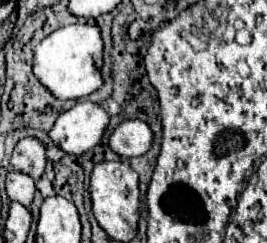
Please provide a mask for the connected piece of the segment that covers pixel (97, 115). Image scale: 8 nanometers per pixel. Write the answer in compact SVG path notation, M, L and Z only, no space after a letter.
M77 101L77 105L57 117L49 137L65 153L83 155L101 141L107 125L109 115L103 107L91 101Z

